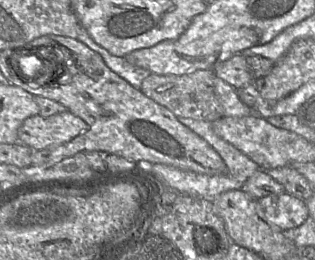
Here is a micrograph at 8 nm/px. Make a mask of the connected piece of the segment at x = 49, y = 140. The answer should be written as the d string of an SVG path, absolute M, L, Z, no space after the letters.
M67 110L49 117L38 114L23 122L18 141L32 150L41 150L69 142L87 129L84 120Z

